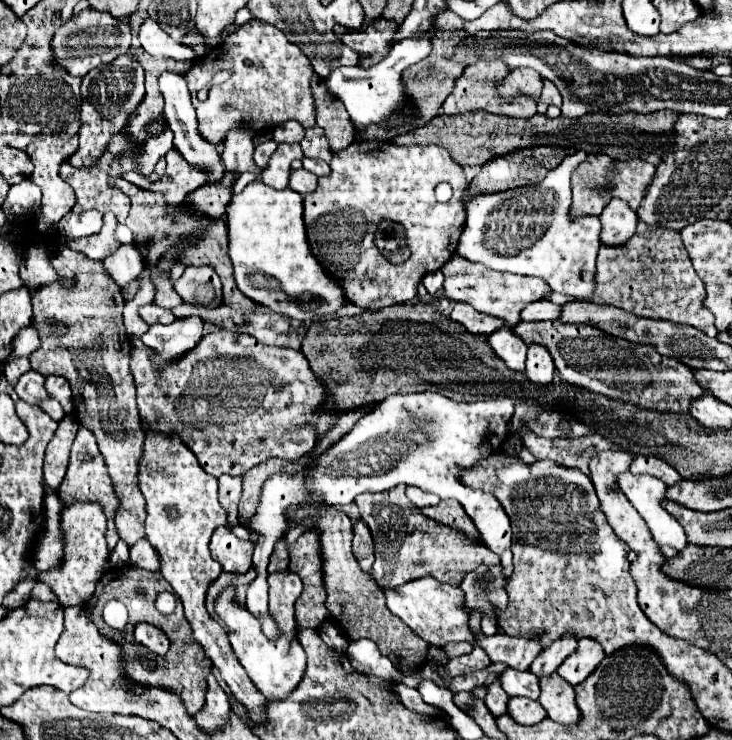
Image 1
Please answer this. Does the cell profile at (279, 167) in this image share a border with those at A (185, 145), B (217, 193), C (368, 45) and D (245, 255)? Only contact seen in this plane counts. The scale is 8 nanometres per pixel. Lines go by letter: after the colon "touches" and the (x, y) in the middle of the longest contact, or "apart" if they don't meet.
A: apart
B: apart
C: apart
D: touches (271, 186)

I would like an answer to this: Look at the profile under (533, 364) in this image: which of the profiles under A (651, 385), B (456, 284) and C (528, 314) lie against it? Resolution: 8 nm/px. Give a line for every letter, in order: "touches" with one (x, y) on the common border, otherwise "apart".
A: touches (549, 353)
B: apart
C: apart

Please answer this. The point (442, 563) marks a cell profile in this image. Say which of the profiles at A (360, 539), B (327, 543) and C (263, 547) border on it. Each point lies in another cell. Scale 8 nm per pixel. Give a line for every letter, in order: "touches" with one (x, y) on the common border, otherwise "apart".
A: touches (372, 540)
B: touches (375, 582)
C: touches (379, 491)

